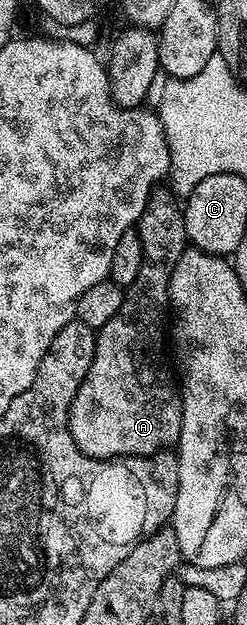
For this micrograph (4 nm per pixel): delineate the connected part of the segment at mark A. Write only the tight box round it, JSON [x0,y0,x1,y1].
[69,191,187,460]

